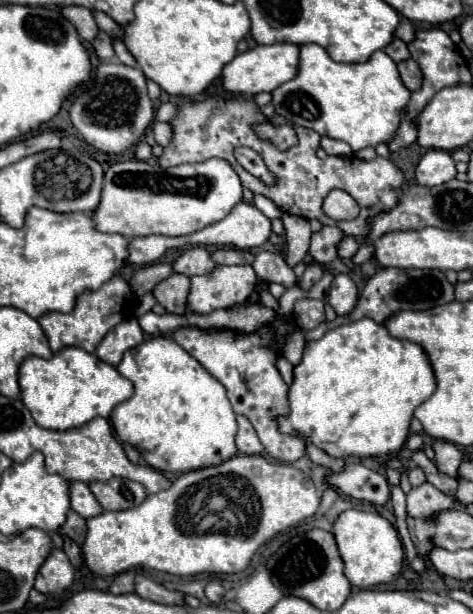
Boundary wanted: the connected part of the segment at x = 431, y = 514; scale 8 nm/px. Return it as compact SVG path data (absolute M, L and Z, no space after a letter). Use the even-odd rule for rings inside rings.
M421 484L417 488L413 488L407 494L407 512L413 518L421 518L421 520L435 520L435 516L443 510L455 508L455 498L443 494L441 490L437 490L433 484Z

